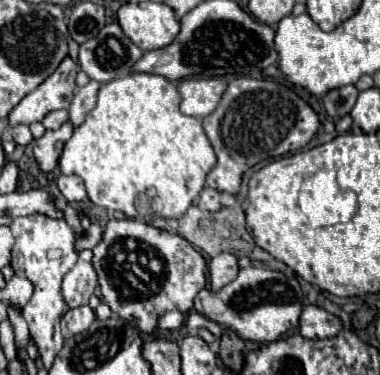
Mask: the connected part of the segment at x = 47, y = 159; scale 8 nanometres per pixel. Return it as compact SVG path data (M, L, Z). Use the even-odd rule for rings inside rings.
M67 120L61 128L45 130L45 134L39 140L35 140L33 152L35 152L35 160L39 162L41 170L51 172L57 166L61 146L71 138L71 132L73 132L73 124L71 120Z

